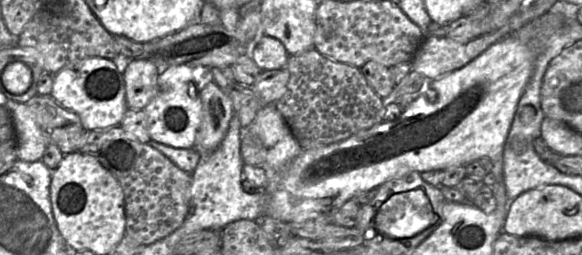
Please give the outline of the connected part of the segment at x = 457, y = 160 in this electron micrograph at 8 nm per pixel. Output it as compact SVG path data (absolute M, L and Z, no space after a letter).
M513 35L507 36L504 39L492 44L485 51L483 51L478 57L470 61L465 66L457 70L454 70L448 73L447 75L432 80L428 90L424 94L416 98L410 104L410 106L402 112L401 116L398 119L390 122L382 121L374 125L373 127L369 129L361 130L340 142L332 143L320 148L303 150L300 153L300 155L298 155L281 172L275 172L270 168L268 168L267 166L263 166L269 177L268 185L263 190L268 195L264 214L266 216L269 216L271 218L277 219L285 223L303 222L309 218L313 218L314 216L318 216L322 213L328 213L331 209L339 208L343 203L345 203L347 200L352 199L356 194L368 191L370 189L377 189L384 182L391 180L393 178L399 178L408 172L445 170L449 167L461 166L461 165L465 166L467 163L478 160L479 158L485 156L485 157L489 157L493 164L492 172L495 177L495 183L492 185L492 191L496 200L495 215L497 215L497 218L499 219L499 223L501 224L501 230L502 230L508 209L512 203L512 201L509 201L506 196L504 173L503 173L503 150L504 150L504 145L507 135L509 133L515 115L517 104L527 83L529 82L533 74L536 52L537 52L537 48L535 48L535 46L523 43L519 41L517 38L513 37Z

